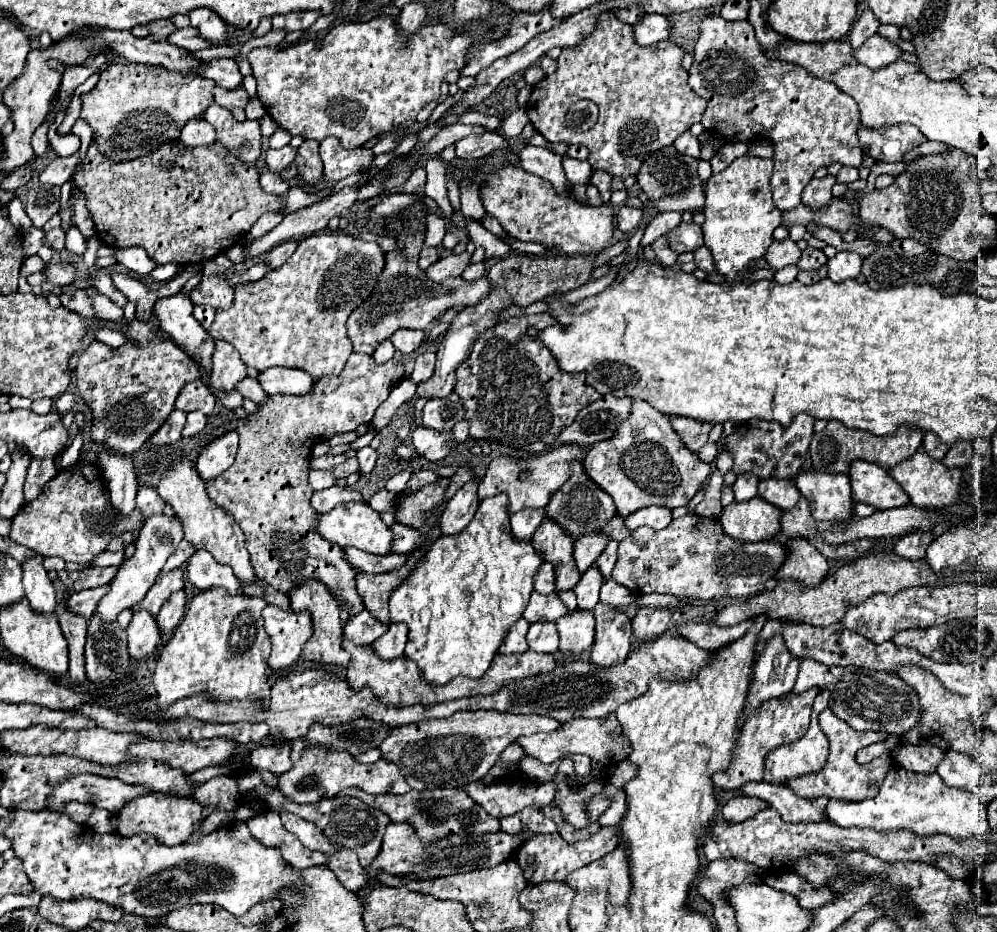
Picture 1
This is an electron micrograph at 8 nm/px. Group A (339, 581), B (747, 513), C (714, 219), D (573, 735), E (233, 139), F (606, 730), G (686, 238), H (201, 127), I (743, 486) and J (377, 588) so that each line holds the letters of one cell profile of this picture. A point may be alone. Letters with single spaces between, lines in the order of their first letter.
A
B
C
D F
E
G
H
I
J

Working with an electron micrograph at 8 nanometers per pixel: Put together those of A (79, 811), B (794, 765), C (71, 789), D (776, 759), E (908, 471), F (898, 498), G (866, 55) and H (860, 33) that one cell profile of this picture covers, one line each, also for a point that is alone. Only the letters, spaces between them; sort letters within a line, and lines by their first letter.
A
B D
C
E
F
G
H

